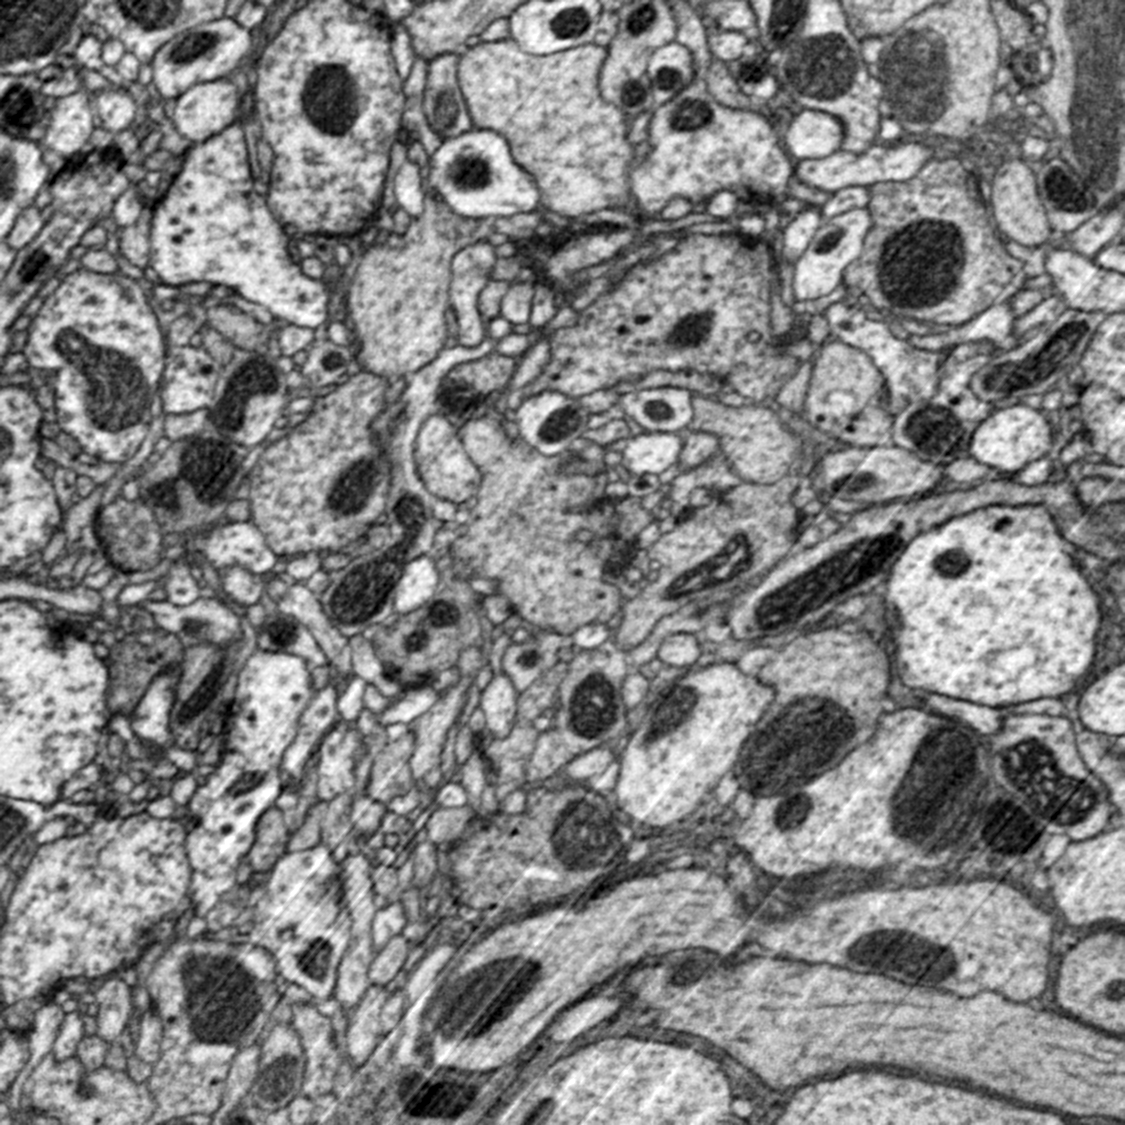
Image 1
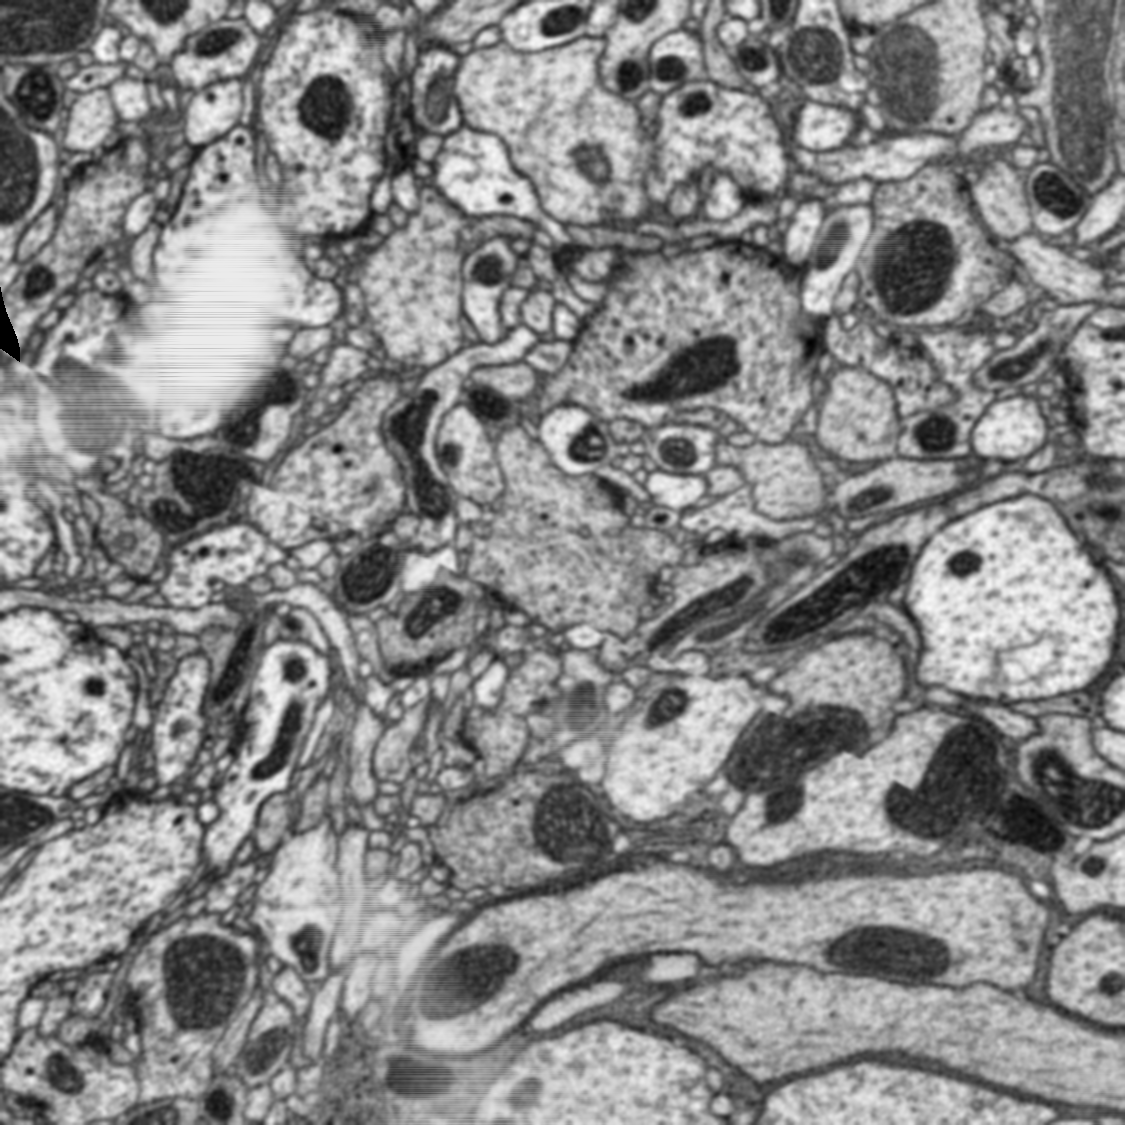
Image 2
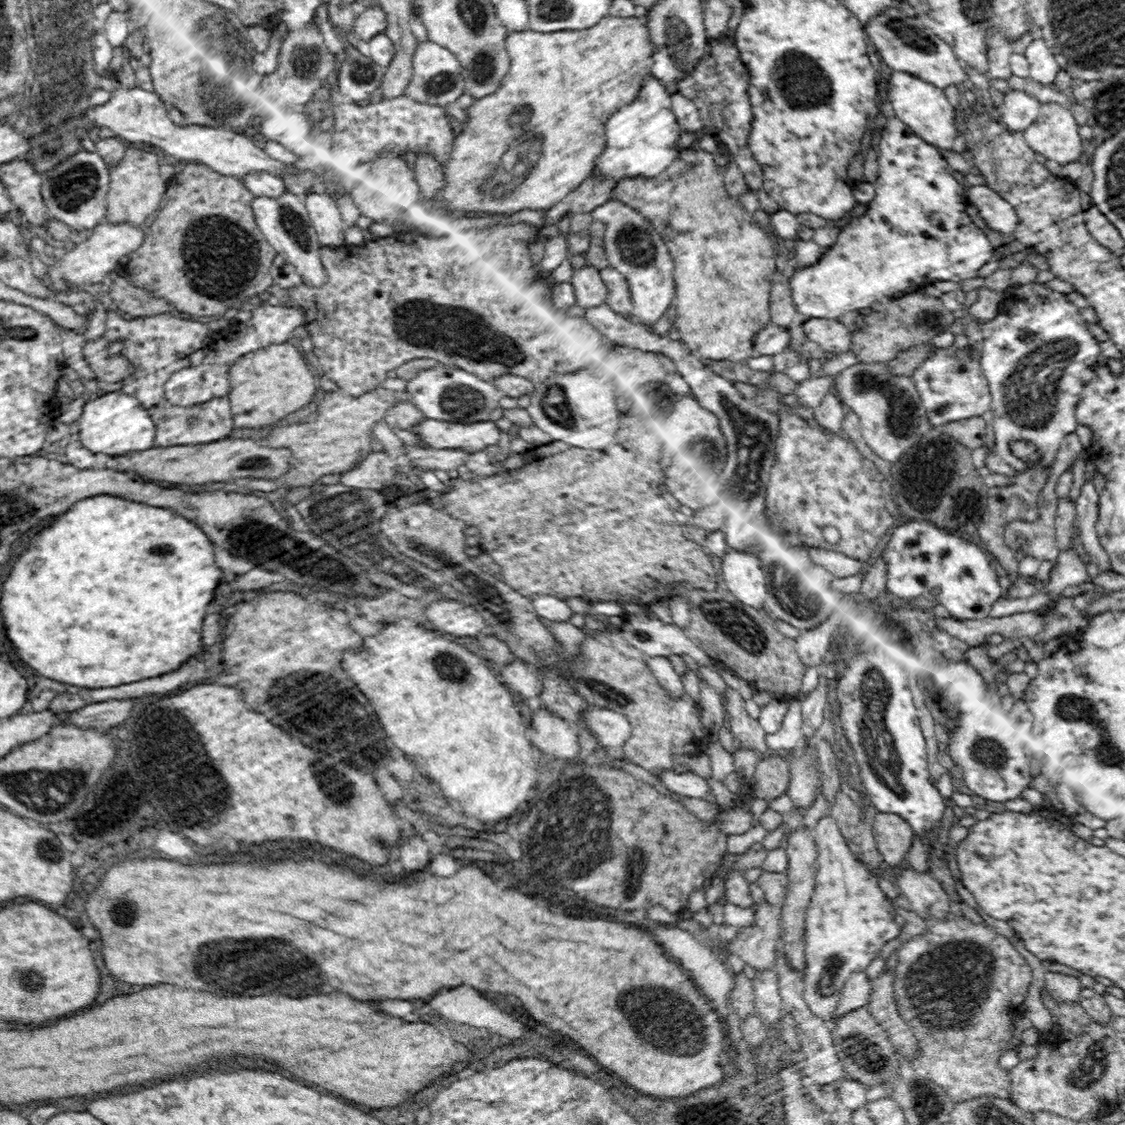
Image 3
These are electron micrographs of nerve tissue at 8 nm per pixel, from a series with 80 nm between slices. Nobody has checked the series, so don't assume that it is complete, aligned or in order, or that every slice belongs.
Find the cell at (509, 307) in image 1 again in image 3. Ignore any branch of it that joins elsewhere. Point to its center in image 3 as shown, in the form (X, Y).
(590, 292)

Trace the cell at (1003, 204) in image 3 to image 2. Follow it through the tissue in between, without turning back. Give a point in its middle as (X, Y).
(139, 213)

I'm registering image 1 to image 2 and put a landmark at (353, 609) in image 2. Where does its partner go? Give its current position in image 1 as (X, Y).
(343, 622)

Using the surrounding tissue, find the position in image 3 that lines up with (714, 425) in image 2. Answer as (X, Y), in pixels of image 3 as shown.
(420, 373)

